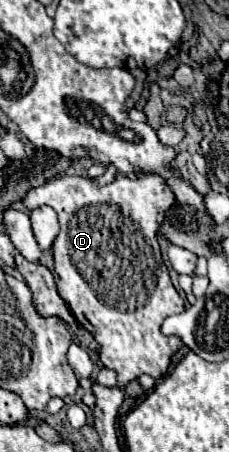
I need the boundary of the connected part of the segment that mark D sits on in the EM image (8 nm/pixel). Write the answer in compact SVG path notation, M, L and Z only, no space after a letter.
M143 174L137 178L117 176L111 184L99 186L93 178L61 176L39 188L33 188L25 196L25 206L51 206L59 214L61 232L53 246L57 292L71 308L77 322L93 334L99 344L99 358L105 368L117 372L119 388L125 388L141 374L149 374L159 380L167 374L171 356L181 348L181 338L165 336L161 324L167 316L185 310L185 302L171 284L167 266L163 264L157 234L165 220L165 212L173 206L175 196L159 174Z

